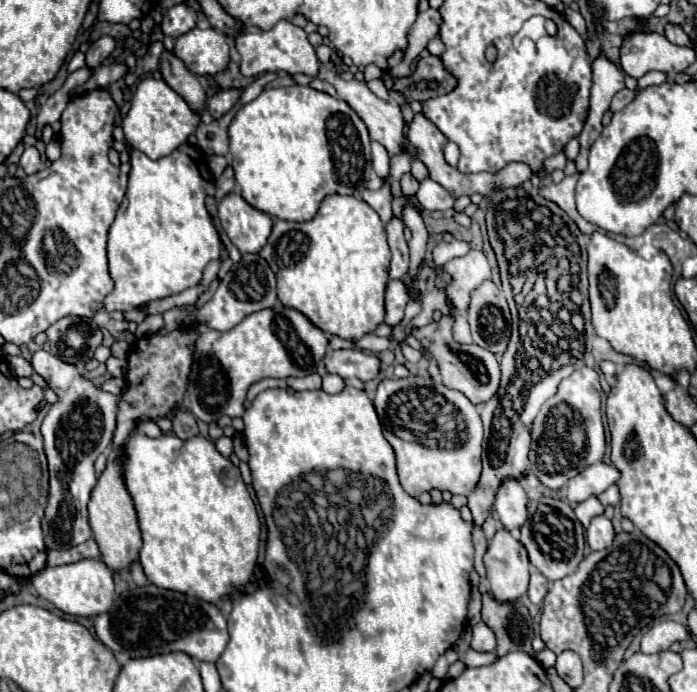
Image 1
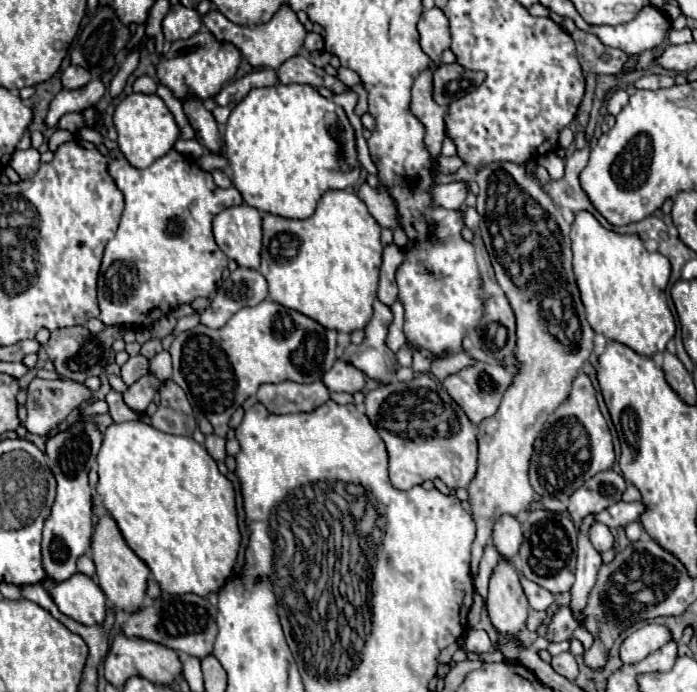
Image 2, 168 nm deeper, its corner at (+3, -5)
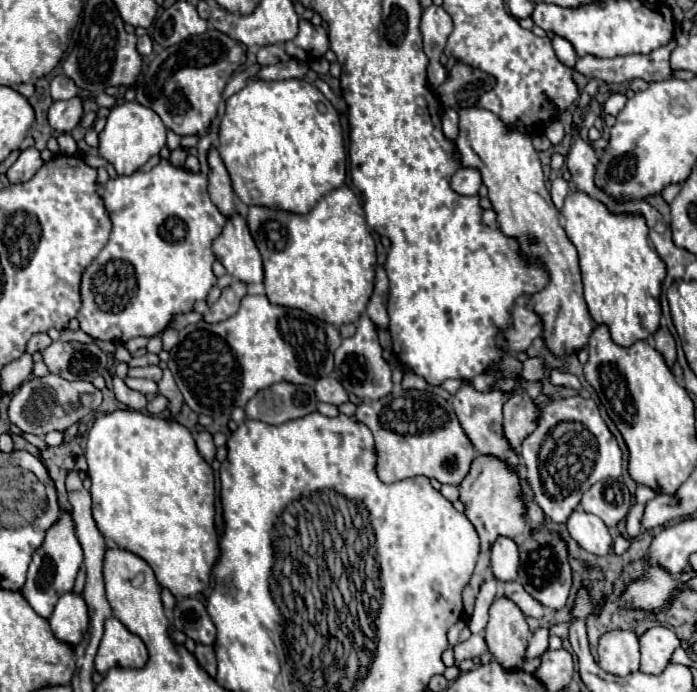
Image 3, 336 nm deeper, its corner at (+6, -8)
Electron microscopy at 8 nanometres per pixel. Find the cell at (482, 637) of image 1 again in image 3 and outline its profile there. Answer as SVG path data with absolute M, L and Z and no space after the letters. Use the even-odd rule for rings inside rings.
M473 634L469 640L455 646L455 660L461 662L465 658L477 658L487 650L485 638L481 634Z

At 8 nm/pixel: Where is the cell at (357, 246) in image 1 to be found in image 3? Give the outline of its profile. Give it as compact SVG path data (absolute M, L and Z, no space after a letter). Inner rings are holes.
M347 186L327 192L311 212L291 214L249 206L247 222L263 256L265 290L271 304L297 308L333 324L357 324L373 292L377 252L363 206Z

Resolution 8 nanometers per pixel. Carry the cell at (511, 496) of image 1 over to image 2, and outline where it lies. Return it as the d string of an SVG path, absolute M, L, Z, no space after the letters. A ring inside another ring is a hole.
M502 515L494 523L494 547L496 547L496 551L500 553L502 559L512 561L512 557L518 553L520 545L522 545L520 523L510 515Z

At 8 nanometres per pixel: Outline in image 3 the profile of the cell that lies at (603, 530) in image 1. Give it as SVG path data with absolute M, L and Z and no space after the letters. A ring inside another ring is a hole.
M573 510L567 520L567 528L569 528L569 534L573 536L573 540L583 550L597 554L597 556L605 556L611 552L613 540L601 518L581 512L581 510Z

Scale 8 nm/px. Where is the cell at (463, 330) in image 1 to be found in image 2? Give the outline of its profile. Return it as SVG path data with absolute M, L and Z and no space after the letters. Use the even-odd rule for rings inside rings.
M418 349L418 351L414 351L414 365L412 365L412 369L418 371L418 373L428 373L434 359L436 357L432 353L428 353L424 349Z

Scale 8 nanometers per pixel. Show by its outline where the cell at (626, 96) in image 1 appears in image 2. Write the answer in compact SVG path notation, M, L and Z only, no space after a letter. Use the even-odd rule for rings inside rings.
M624 89L614 91L612 97L610 97L610 101L608 101L608 113L610 113L610 115L618 115L620 109L622 109L626 103L628 103L628 93L626 93Z

